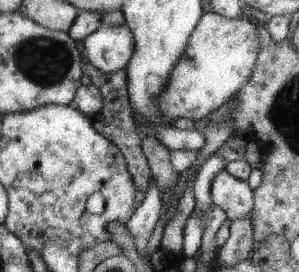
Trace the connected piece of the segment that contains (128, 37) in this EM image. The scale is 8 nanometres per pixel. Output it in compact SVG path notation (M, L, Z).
M128 24L101 25L83 41L88 61L105 74L125 69L135 54L135 34Z

